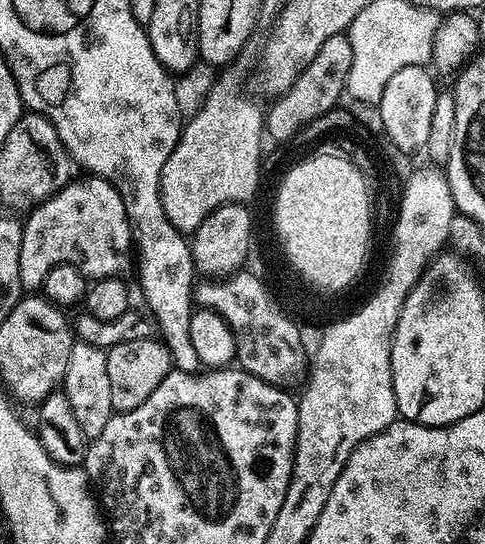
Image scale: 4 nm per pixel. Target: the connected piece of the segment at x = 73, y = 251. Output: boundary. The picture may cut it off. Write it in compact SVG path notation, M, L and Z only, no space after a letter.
M84 175L84 178L69 181L65 189L59 189L52 197L27 214L28 221L23 222L22 251L18 255L18 279L24 291L36 291L41 288L49 271L59 265L72 265L86 279L101 281L107 277L125 276L124 272L134 265L134 242L132 228L122 203L122 195L106 179Z

